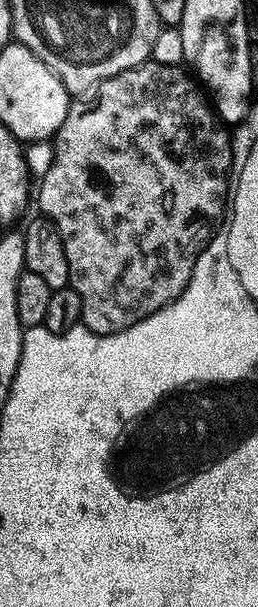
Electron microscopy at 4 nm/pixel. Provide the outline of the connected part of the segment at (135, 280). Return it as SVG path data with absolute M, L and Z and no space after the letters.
M148 60L140 64L140 66L128 66L120 69L118 72L112 73L110 78L105 78L102 82L98 83L97 89L94 91L96 94L95 99L91 102L91 107L89 107L88 110L77 111L76 109L74 112L71 112L64 120L64 123L61 124L58 133L55 134L53 138L53 144L55 144L55 163L48 168L47 175L43 178L43 183L41 183L40 186L37 186L39 206L43 209L40 210L42 217L51 219L51 221L55 223L55 227L59 230L59 235L61 236L63 247L65 248L65 258L69 260L69 284L75 289L77 296L81 296L81 308L83 309L83 316L81 319L82 325L87 328L93 328L96 331L116 332L122 329L127 329L133 324L137 324L141 320L145 320L151 314L156 314L161 308L168 306L170 302L177 301L180 296L183 295L183 290L189 284L189 280L193 276L193 268L197 264L197 260L201 256L201 252L205 247L207 247L207 243L215 237L217 231L220 229L221 223L225 218L225 211L229 206L229 175L232 173L232 135L229 133L228 127L217 117L212 103L209 101L208 95L201 89L200 83L196 81L196 79L192 77L192 75L188 73L182 65L179 66L170 66L167 62L154 62L154 60Z

